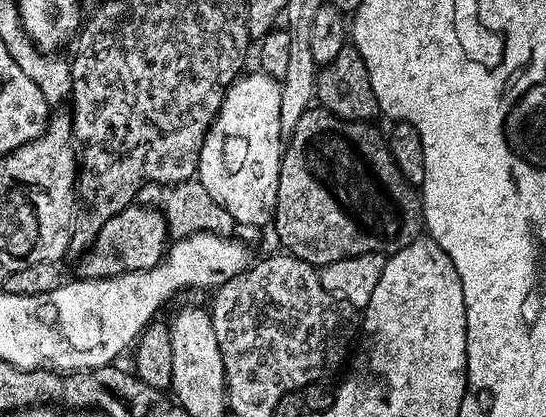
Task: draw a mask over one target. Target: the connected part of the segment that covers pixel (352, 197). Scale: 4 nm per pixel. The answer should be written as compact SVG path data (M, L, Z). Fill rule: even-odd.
M310 108L303 112L303 116L299 118L299 124L295 126L293 133L288 135L287 141L284 143L279 180L277 181L277 208L273 212L271 226L272 229L277 229L277 238L285 245L282 247L288 253L295 255L299 260L310 262L314 268L320 268L331 264L335 260L343 260L360 254L384 254L388 256L399 248L414 242L422 233L423 215L418 187L411 185L403 176L403 172L399 172L399 168L389 151L386 135L384 133L380 134L375 127L376 125L373 122L352 122L335 116L330 110Z

